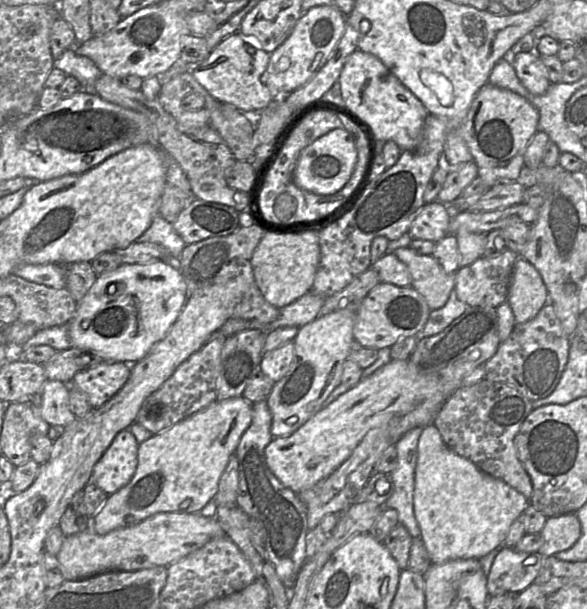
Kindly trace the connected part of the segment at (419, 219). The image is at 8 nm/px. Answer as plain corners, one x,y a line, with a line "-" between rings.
436,200
420,209
408,233
412,239
430,240
436,243
449,234
450,221
447,204

